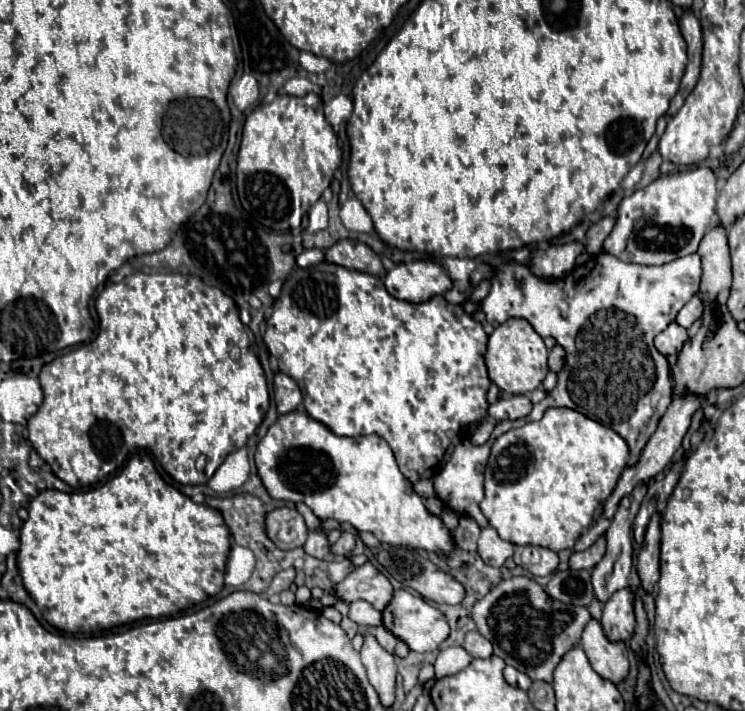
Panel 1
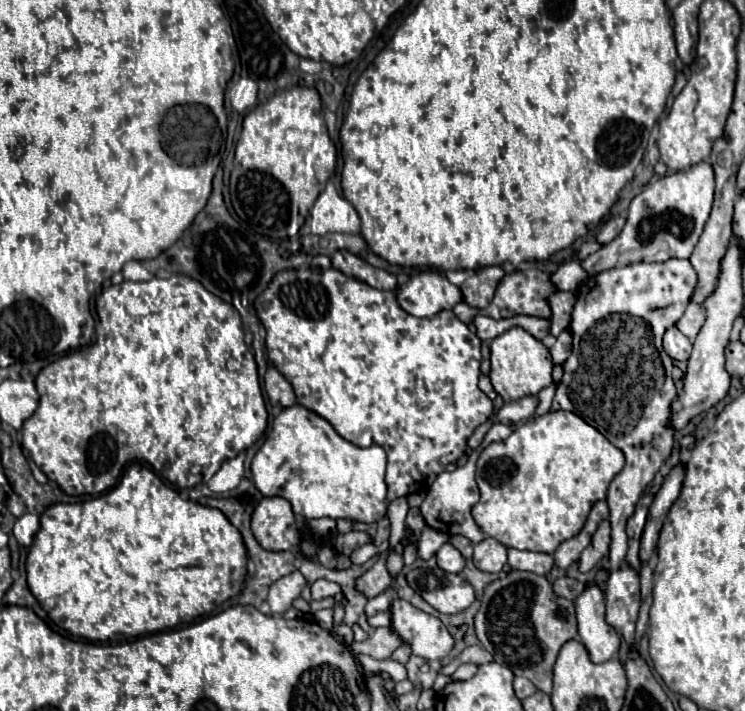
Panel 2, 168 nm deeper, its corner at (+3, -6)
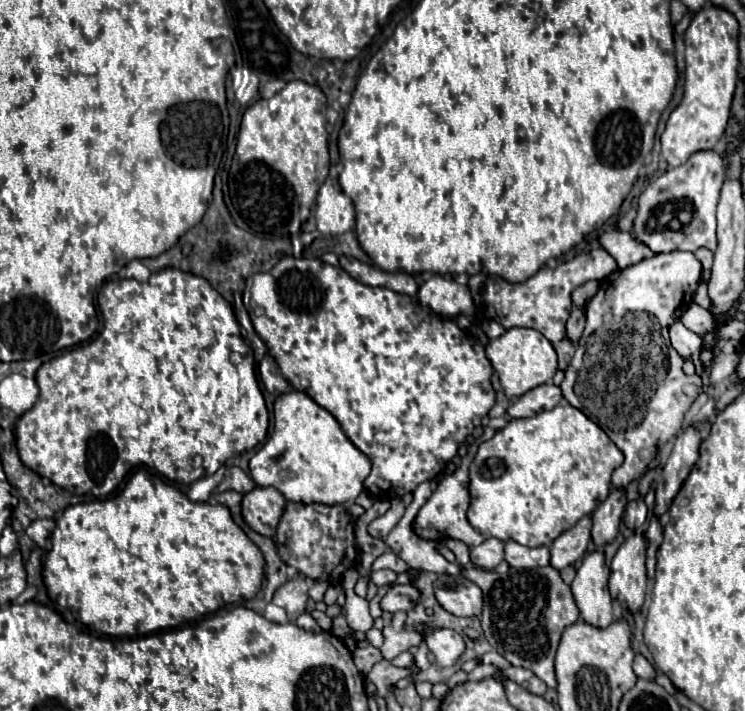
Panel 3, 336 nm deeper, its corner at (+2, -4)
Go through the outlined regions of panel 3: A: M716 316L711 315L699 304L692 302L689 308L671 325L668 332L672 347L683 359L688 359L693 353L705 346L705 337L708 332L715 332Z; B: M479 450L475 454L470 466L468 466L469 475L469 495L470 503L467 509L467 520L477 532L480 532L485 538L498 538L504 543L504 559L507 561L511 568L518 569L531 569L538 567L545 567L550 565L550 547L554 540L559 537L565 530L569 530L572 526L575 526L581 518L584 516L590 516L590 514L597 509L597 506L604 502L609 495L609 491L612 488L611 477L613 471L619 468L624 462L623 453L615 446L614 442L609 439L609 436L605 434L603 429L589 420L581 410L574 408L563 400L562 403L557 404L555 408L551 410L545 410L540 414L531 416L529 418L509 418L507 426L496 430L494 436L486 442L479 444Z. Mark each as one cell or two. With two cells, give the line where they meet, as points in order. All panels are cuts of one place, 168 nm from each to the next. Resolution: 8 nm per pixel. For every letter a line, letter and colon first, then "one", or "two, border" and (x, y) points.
A: two, border (680, 319), (688, 329), (697, 333), (702, 338)
B: two, border (504, 543), (509, 539), (513, 539), (530, 547), (538, 545), (547, 545), (549, 547)

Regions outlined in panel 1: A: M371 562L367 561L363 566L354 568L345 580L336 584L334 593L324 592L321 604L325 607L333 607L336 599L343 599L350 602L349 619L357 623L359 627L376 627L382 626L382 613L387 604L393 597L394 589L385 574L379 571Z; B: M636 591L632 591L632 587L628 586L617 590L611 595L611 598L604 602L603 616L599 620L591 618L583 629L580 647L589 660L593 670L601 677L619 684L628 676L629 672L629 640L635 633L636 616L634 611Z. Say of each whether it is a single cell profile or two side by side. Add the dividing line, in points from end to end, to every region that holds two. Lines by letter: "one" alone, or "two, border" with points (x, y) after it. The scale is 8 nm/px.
A: two, border (350, 603), (355, 599), (364, 599), (378, 611), (382, 612)
B: two, border (600, 621), (604, 633), (609, 638), (612, 640), (621, 639), (627, 642)

